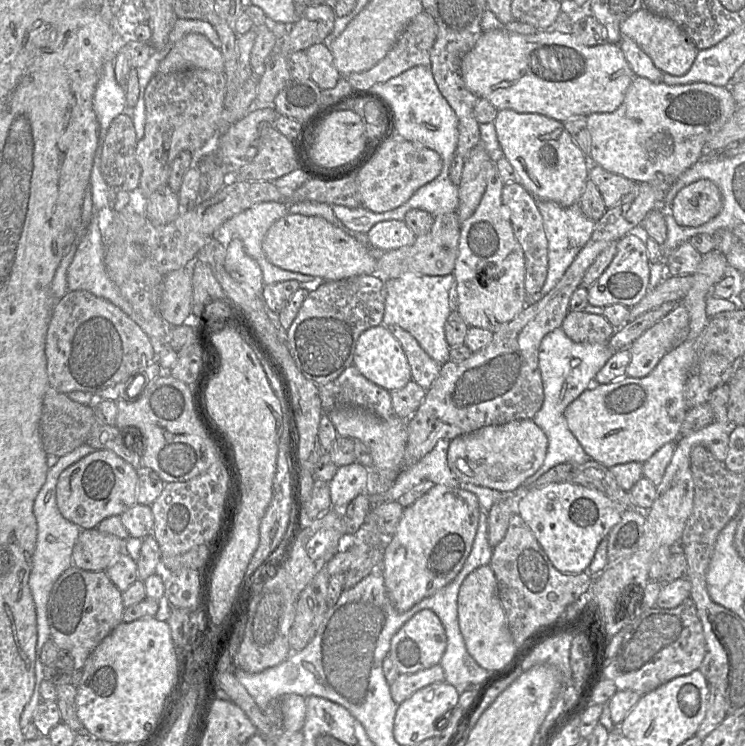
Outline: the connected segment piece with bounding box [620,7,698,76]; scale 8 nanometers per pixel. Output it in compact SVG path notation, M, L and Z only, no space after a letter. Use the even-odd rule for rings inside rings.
M643 7L621 22L620 32L634 40L663 73L684 75L696 59L698 49L687 34L672 20Z

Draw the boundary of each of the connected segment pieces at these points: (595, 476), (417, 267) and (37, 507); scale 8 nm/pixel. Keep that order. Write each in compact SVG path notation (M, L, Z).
M592 459L582 464L562 463L556 465L527 489L542 488L550 483L566 482L596 489L620 505L622 509L635 508L629 491L620 487L607 467Z
M457 212L439 214L434 217L430 231L418 236L410 246L382 253L377 259L377 273L384 279L399 278L406 273L415 273L428 276L443 276L454 272L458 256L460 238L460 220Z
M83 444L61 457L50 457L49 454L46 454L46 461L49 469L47 471L46 480L34 500L33 513L37 522L37 539L28 584L37 612L38 641L36 645L36 683L33 695L21 715L20 725L22 729L33 722L35 710L42 701L40 685L44 680L44 664L41 660L41 653L44 644L51 639L51 630L47 617L49 595L59 576L73 565L72 550L81 531L78 525L68 521L60 514L56 503L56 484L60 473L64 469L90 454L92 451L94 451L94 449L91 446Z

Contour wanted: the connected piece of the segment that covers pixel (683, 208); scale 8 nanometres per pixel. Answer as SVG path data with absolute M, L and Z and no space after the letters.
M700 179L677 193L670 213L680 226L698 227L718 215L722 205L718 186L708 179Z

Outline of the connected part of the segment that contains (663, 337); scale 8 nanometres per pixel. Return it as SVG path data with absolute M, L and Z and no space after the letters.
M679 303L628 347L631 360L626 376L642 378L651 373L661 358L686 338L689 325L688 311Z

